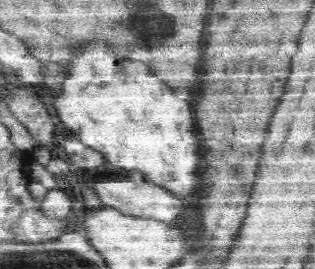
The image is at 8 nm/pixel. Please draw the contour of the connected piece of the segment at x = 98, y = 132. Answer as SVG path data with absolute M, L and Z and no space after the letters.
M89 48L69 65L71 76L59 88L56 111L81 142L105 154L109 162L141 170L147 180L189 200L201 186L201 138L189 102L177 96L143 62L111 58L105 48Z

